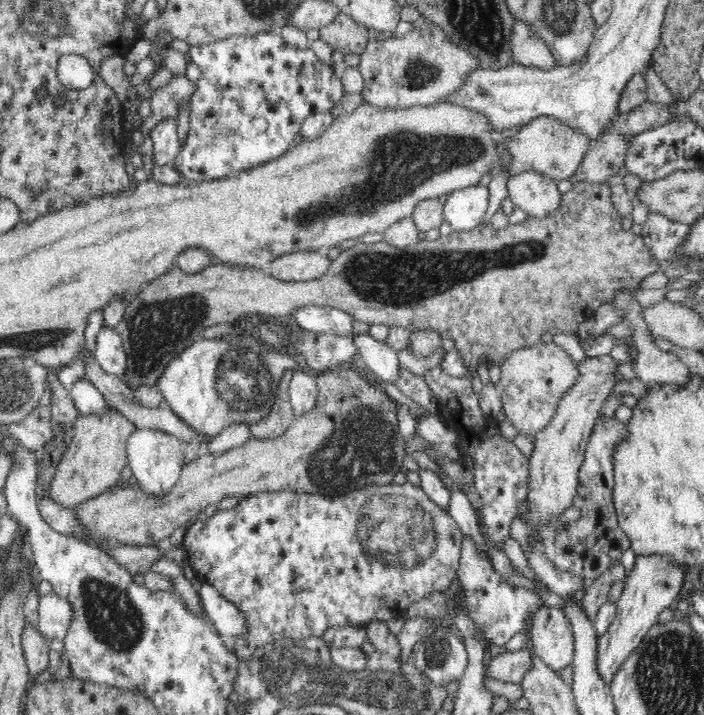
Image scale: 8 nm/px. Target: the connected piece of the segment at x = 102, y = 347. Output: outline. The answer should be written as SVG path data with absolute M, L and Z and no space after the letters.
M102 326L97 337L96 362L104 372L123 378L127 367L127 355L123 350L121 336L114 329Z

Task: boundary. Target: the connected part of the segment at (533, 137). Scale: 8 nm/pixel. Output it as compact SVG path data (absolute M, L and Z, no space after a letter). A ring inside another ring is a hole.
M540 115L525 124L516 135L500 137L500 145L503 145L512 156L512 164L507 168L508 177L521 172L534 171L558 182L575 174L577 166L591 148L592 142L588 135L572 129L570 125L560 123L554 117Z

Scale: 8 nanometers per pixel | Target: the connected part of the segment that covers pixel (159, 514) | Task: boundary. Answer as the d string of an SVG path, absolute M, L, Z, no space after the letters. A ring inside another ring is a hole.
M352 365L316 373L316 382L319 393L315 407L308 414L297 416L280 437L255 439L249 436L239 447L219 455L203 453L196 460L185 462L178 482L165 495L148 496L148 492L130 481L125 485L112 485L98 496L72 508L82 521L86 542L99 546L104 539L108 539L120 545L157 545L162 538L171 537L176 528L187 526L193 519L202 516L208 504L218 503L226 497L240 498L256 492L302 491L334 498L363 489L368 493L368 486L391 484L394 474L402 468L407 451L397 422L396 401L369 384L363 370Z

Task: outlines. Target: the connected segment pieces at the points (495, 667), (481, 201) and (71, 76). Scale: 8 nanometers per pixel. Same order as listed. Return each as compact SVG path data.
M528 649L506 651L495 658L488 658L484 666L484 674L493 680L521 684L532 666L532 657Z
M486 183L456 190L447 196L443 219L449 223L451 230L460 233L470 231L483 222L488 210L488 197Z
M60 56L58 58L56 75L59 82L67 89L90 88L90 84L96 80L98 73L93 72L87 60L83 56Z

